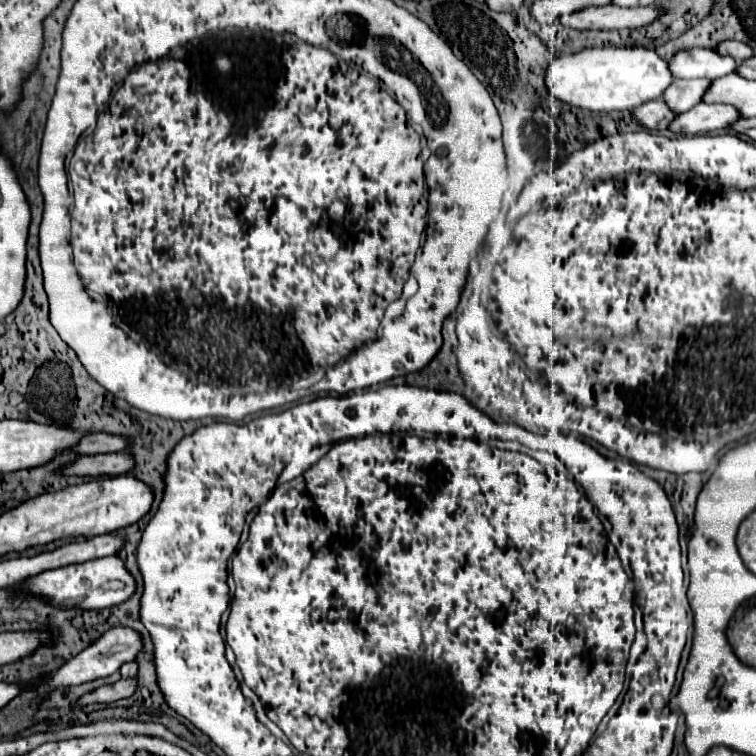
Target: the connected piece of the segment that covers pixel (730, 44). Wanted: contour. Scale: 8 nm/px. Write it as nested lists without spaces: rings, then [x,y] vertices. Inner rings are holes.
[[[720,41],[720,45],[716,45],[714,51],[720,53],[720,55],[730,55],[738,63],[742,63],[744,59],[748,59],[748,57],[754,55],[752,47],[746,45],[746,43],[742,43],[742,41]]]

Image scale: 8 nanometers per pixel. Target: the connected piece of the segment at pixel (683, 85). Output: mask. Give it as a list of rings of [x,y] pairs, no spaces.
[[[676,79],[666,89],[662,99],[674,113],[684,113],[702,101],[702,95],[706,93],[708,85],[708,79]]]

